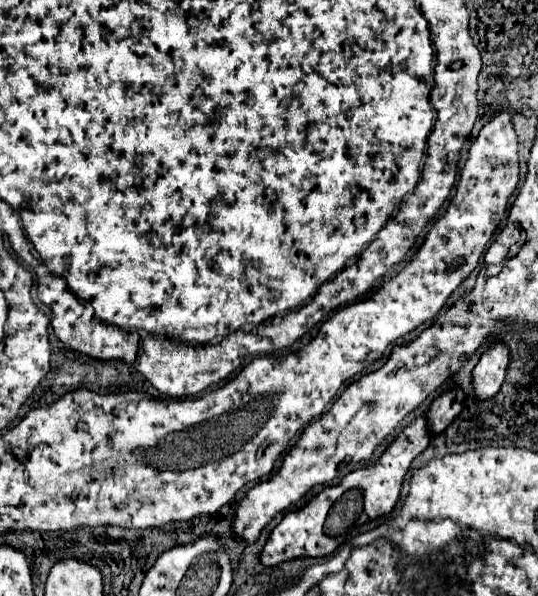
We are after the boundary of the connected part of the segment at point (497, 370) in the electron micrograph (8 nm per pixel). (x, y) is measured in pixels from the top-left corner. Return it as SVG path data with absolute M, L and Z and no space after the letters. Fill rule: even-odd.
M499 341L481 355L477 367L473 369L473 387L477 393L477 401L491 399L499 391L505 379L509 359L509 347Z

